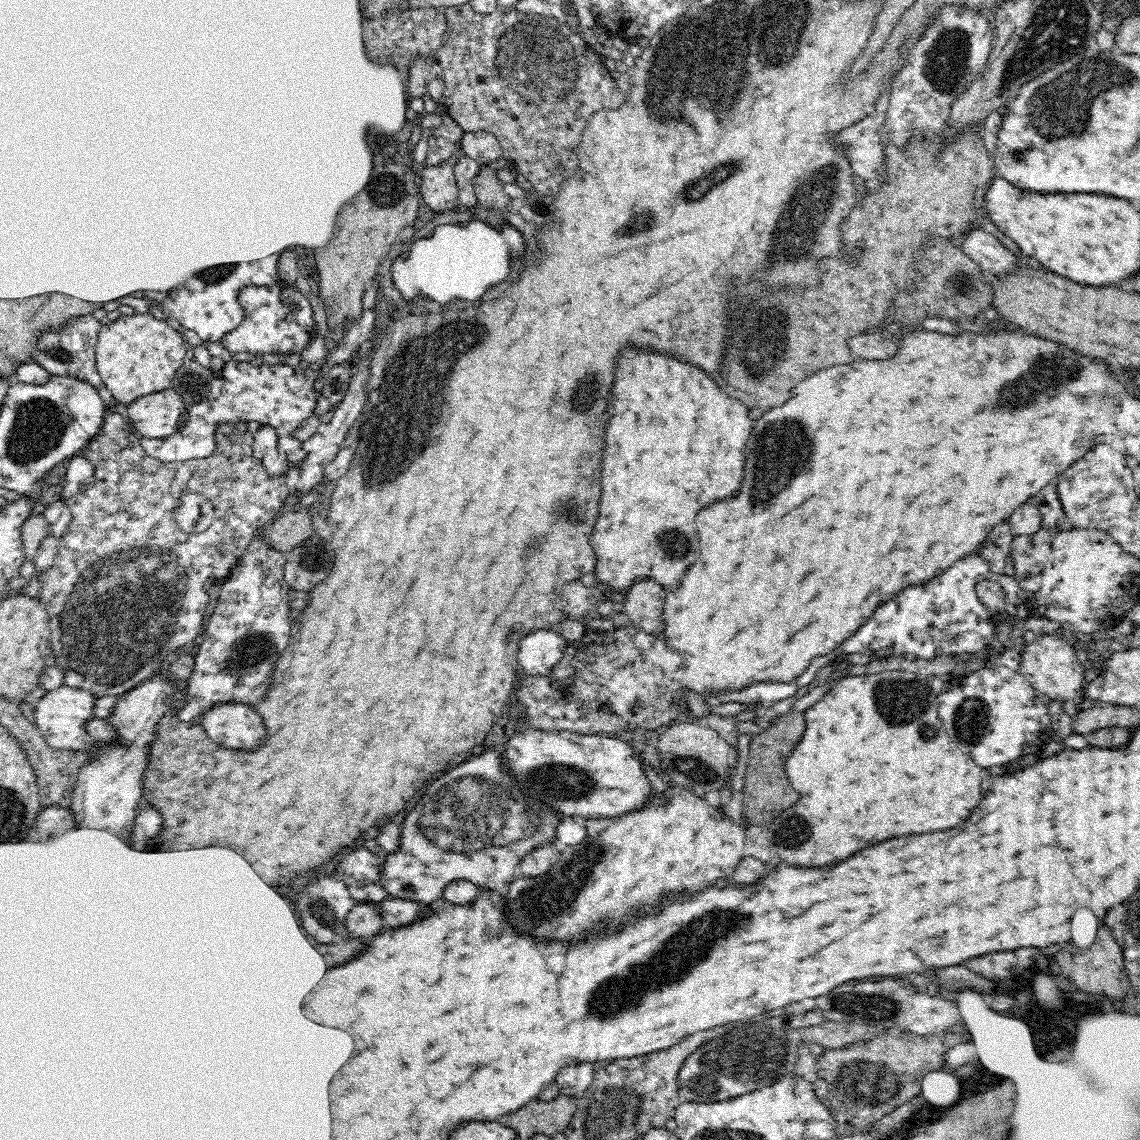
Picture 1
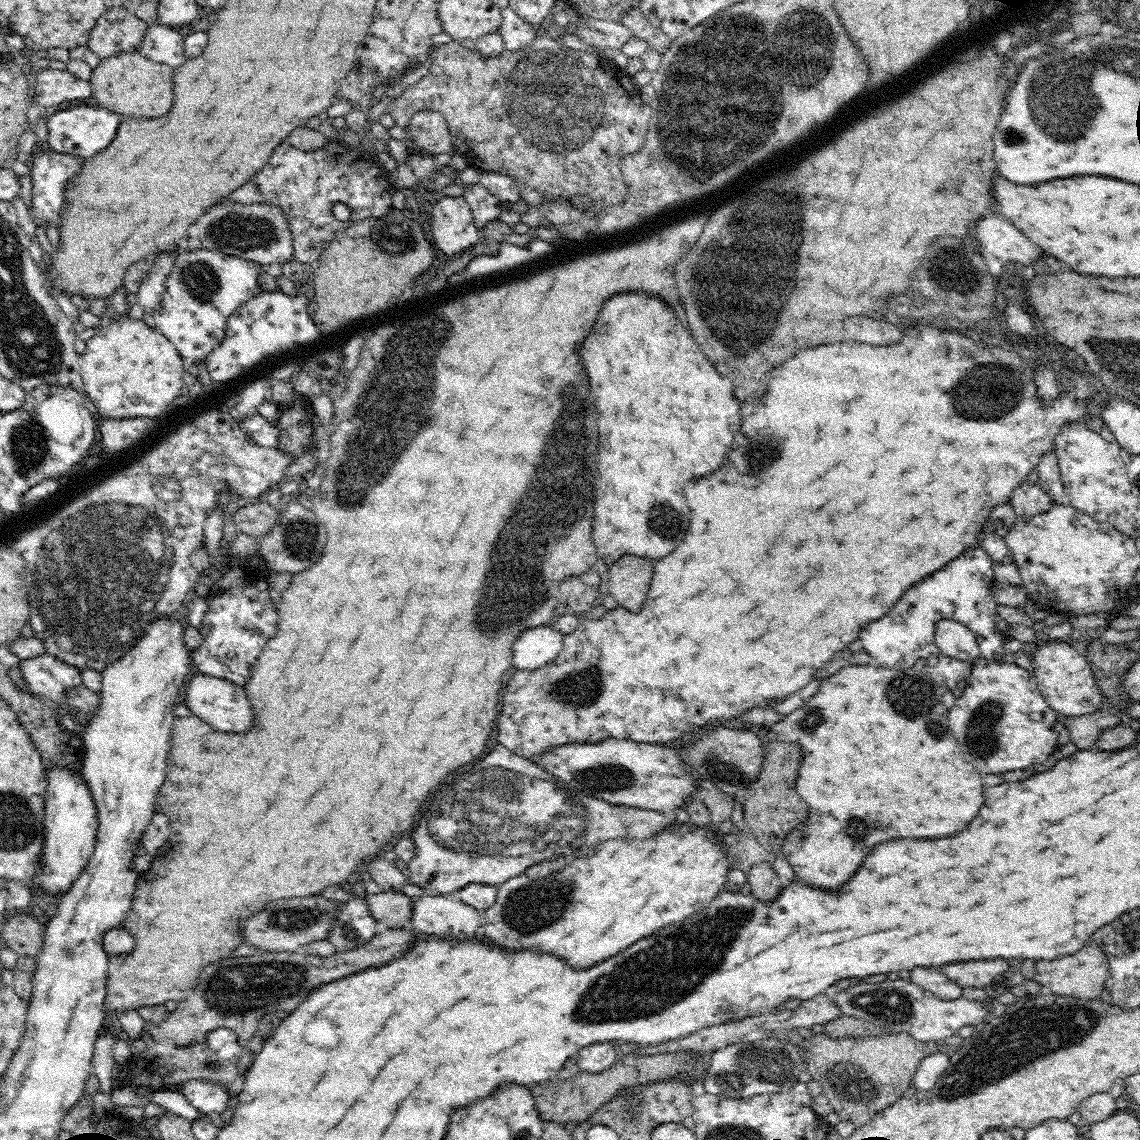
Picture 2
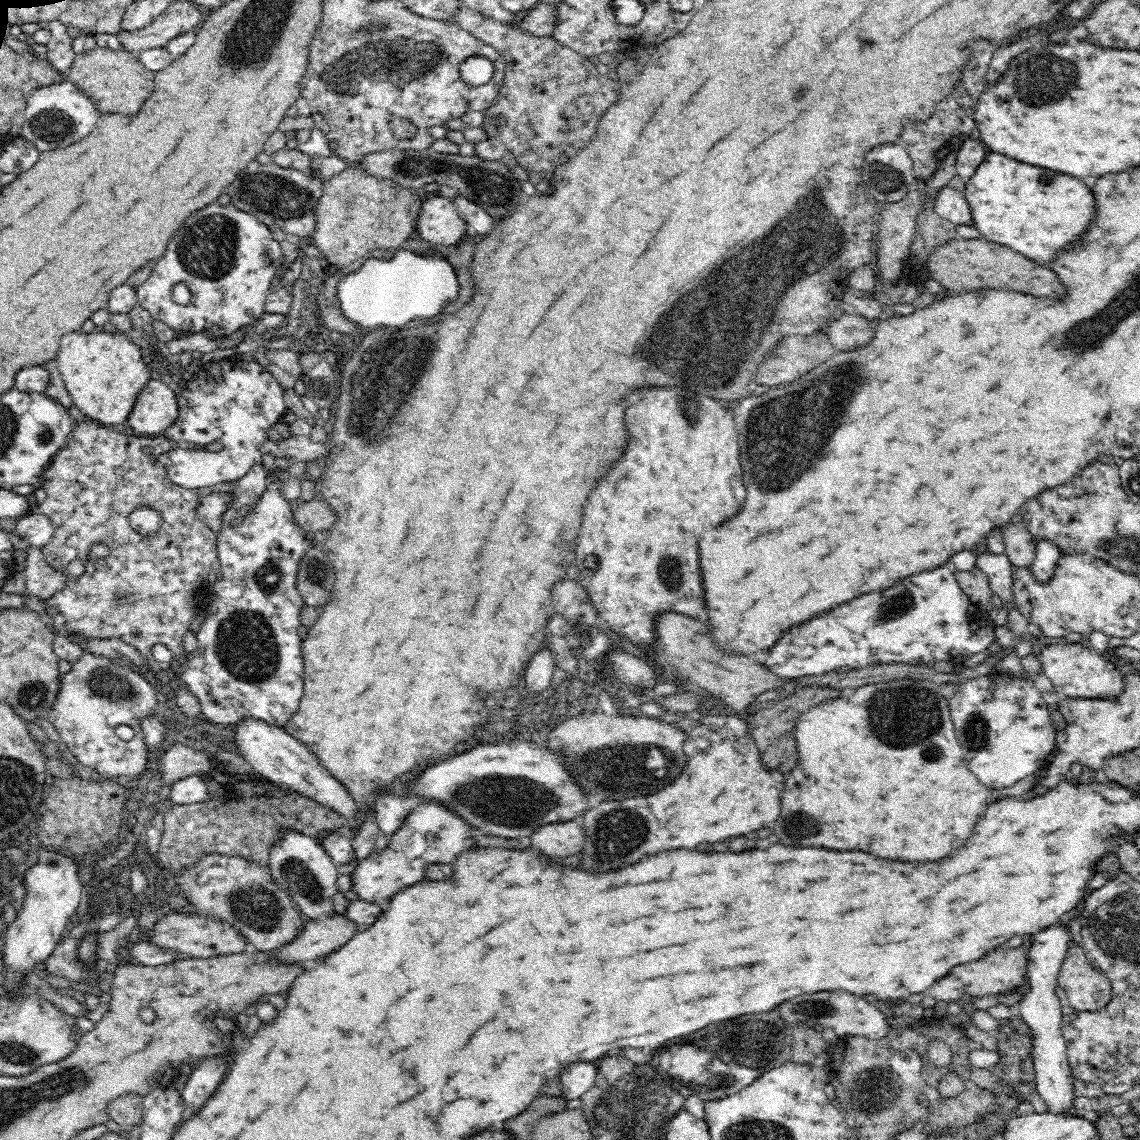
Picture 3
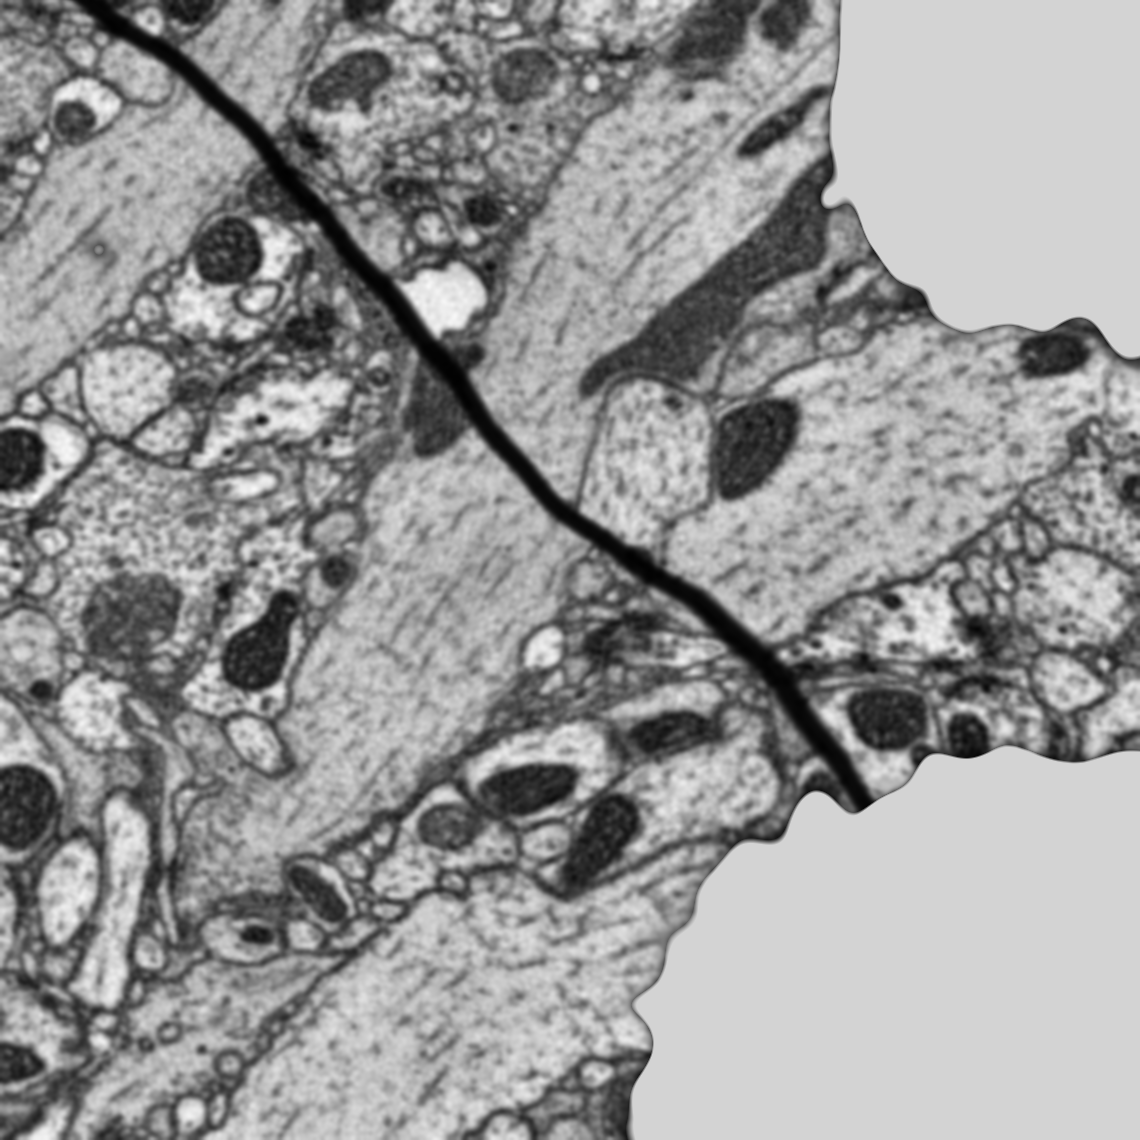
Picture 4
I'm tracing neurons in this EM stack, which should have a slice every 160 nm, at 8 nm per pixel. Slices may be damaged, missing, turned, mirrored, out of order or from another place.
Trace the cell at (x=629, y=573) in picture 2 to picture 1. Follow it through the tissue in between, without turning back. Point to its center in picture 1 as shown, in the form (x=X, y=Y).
(x=645, y=604)

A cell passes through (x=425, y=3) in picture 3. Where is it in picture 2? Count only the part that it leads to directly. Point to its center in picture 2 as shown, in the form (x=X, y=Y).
(x=462, y=15)

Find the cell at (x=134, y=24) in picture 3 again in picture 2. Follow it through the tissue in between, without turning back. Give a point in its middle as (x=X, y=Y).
(x=176, y=7)

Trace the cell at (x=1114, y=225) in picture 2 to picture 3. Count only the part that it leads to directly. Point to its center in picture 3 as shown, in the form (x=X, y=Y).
(x=1032, y=209)

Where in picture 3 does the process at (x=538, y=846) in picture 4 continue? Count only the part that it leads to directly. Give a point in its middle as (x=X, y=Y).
(x=567, y=838)

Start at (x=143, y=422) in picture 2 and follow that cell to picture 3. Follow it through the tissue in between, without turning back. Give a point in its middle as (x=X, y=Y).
(x=156, y=410)

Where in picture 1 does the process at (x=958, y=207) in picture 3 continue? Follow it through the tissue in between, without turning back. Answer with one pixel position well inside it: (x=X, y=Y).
(x=991, y=254)

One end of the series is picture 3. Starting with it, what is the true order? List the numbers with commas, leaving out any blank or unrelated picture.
3, 4, 1, 2

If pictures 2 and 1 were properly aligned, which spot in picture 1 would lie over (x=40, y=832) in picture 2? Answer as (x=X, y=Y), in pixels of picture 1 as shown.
(x=28, y=834)

